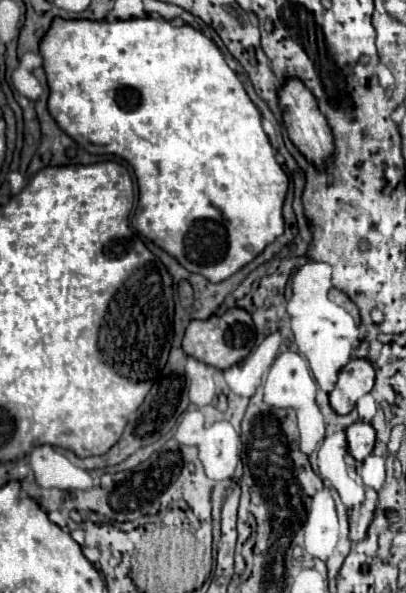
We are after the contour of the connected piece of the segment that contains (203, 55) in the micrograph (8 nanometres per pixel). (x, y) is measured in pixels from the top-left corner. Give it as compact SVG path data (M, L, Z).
M55 17L51 23L51 29L45 33L41 41L41 55L43 55L43 69L47 75L49 83L49 113L57 121L57 125L73 137L81 145L91 145L91 147L101 147L95 151L109 153L109 155L119 155L135 171L137 183L139 183L139 205L137 213L133 217L133 227L143 233L147 239L151 239L155 245L165 249L169 255L173 255L187 271L199 273L207 277L213 283L225 281L233 273L237 273L241 267L251 263L273 239L277 239L283 233L283 215L281 207L287 195L289 179L281 165L275 161L275 151L269 143L269 137L265 135L261 127L261 113L249 99L247 91L243 89L243 83L237 79L237 75L229 69L225 63L223 53L219 47L205 37L201 31L195 31L189 25L183 27L173 27L165 19L129 19L129 21L87 21L87 19L71 19L65 21L61 17Z

